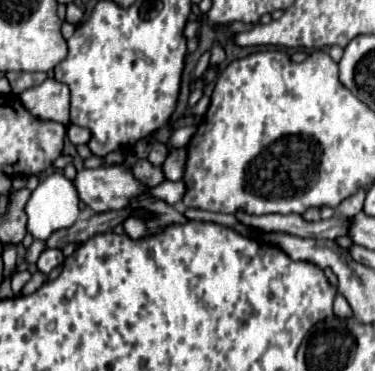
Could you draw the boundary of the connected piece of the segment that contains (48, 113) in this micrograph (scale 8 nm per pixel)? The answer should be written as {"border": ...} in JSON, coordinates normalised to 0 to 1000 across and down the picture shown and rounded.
{"border":[[[125,210],[115,226],[45,253],[45,264],[99,323],[187,332],[187,245],[152,216]]]}

